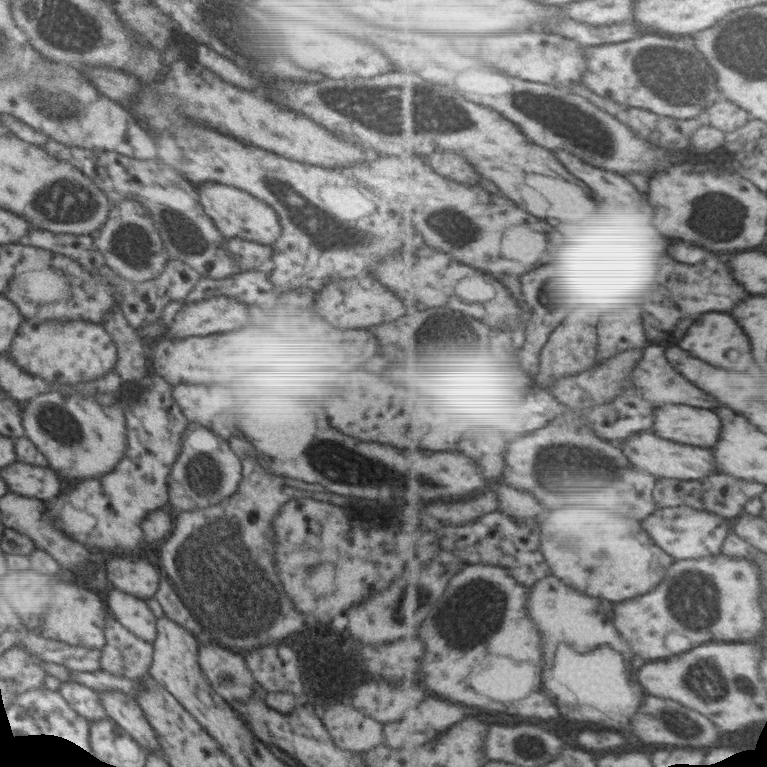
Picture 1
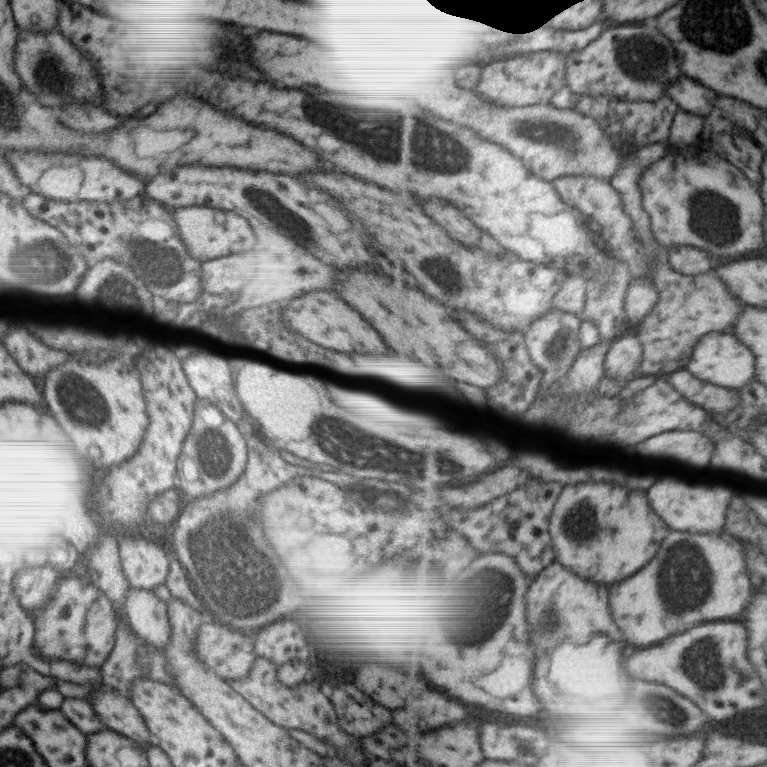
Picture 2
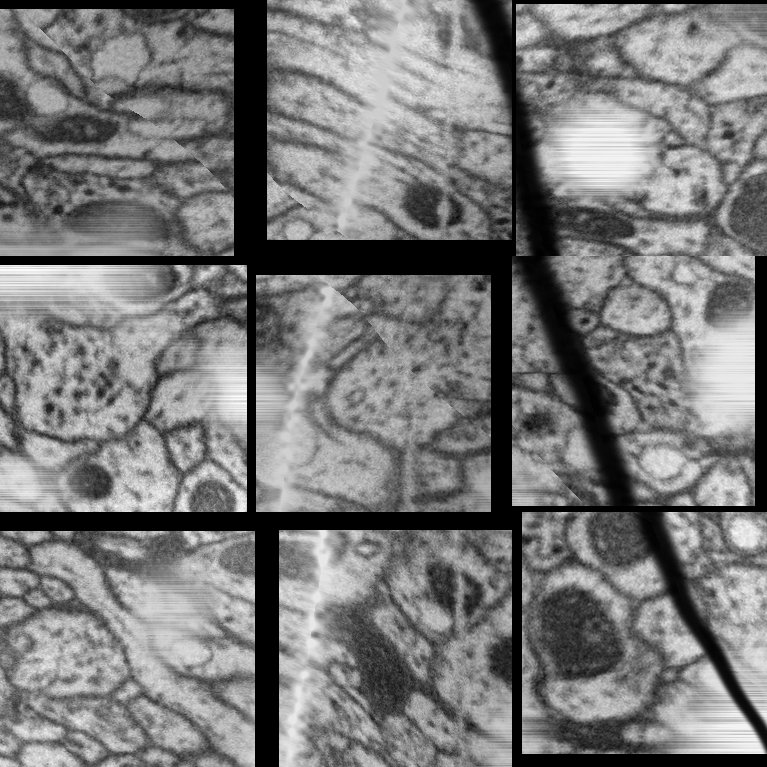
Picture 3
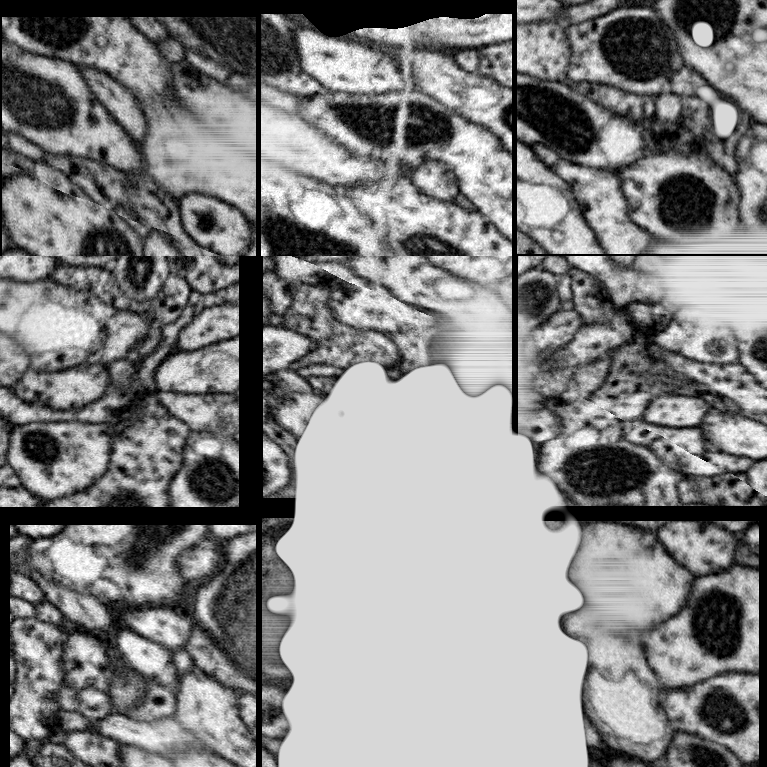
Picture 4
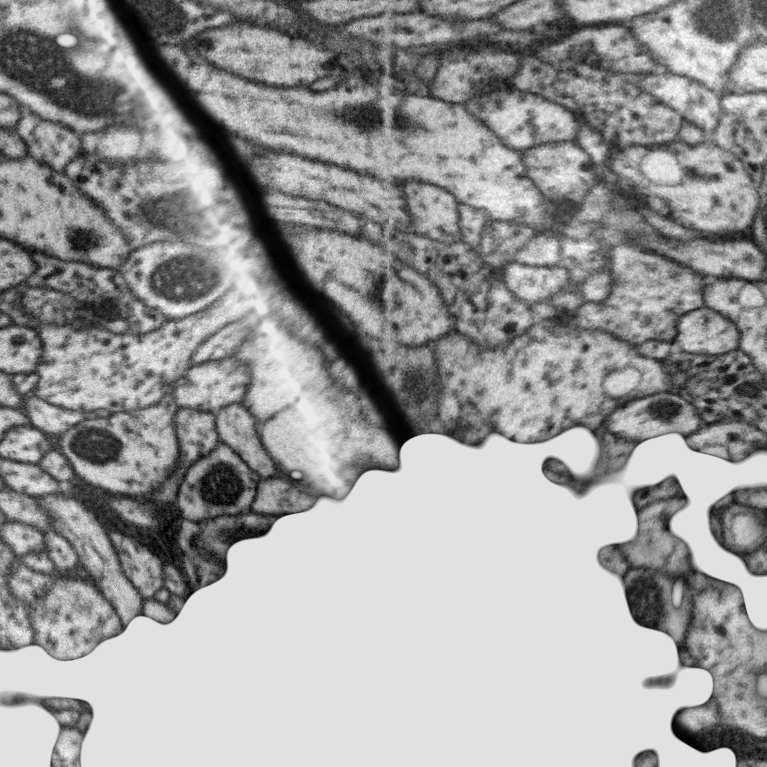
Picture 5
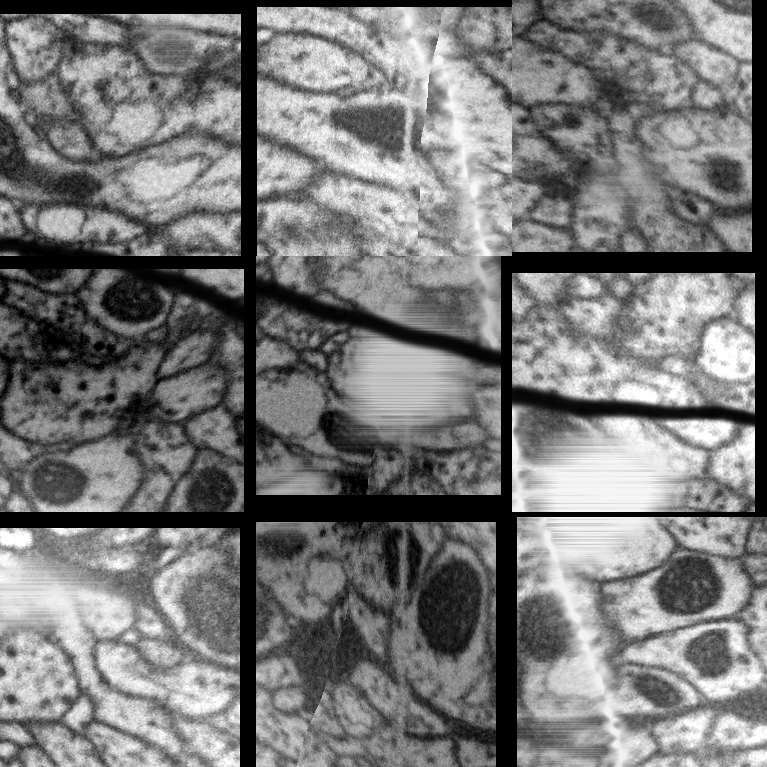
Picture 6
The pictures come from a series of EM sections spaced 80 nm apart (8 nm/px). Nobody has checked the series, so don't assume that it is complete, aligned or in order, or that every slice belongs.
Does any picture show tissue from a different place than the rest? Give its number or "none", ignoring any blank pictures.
none

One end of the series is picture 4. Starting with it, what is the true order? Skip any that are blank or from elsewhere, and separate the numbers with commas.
4, 1, 2, 6, 5, 3

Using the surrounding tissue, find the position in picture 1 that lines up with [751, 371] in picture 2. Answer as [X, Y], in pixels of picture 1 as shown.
[744, 351]

